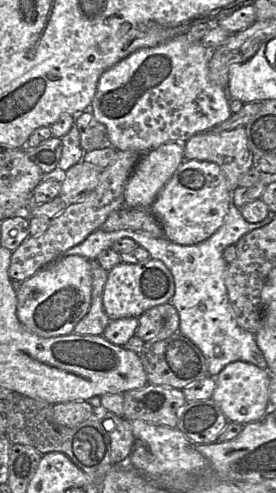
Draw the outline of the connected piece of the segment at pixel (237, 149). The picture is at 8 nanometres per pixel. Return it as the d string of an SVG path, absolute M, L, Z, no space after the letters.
M244 126L220 132L208 130L194 135L184 144L184 158L216 163L232 193L239 187L240 177L257 161L249 148Z

